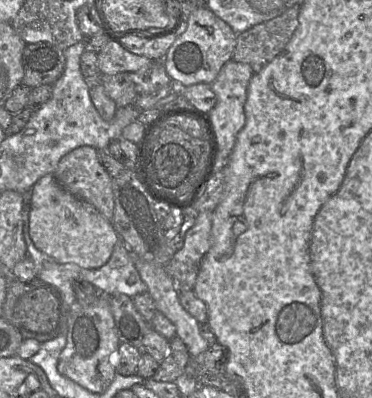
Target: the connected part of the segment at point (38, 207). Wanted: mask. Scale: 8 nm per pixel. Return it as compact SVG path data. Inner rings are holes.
M53 174L41 177L32 187L29 235L35 247L58 263L97 269L110 258L118 236L110 221L91 204L65 191Z

